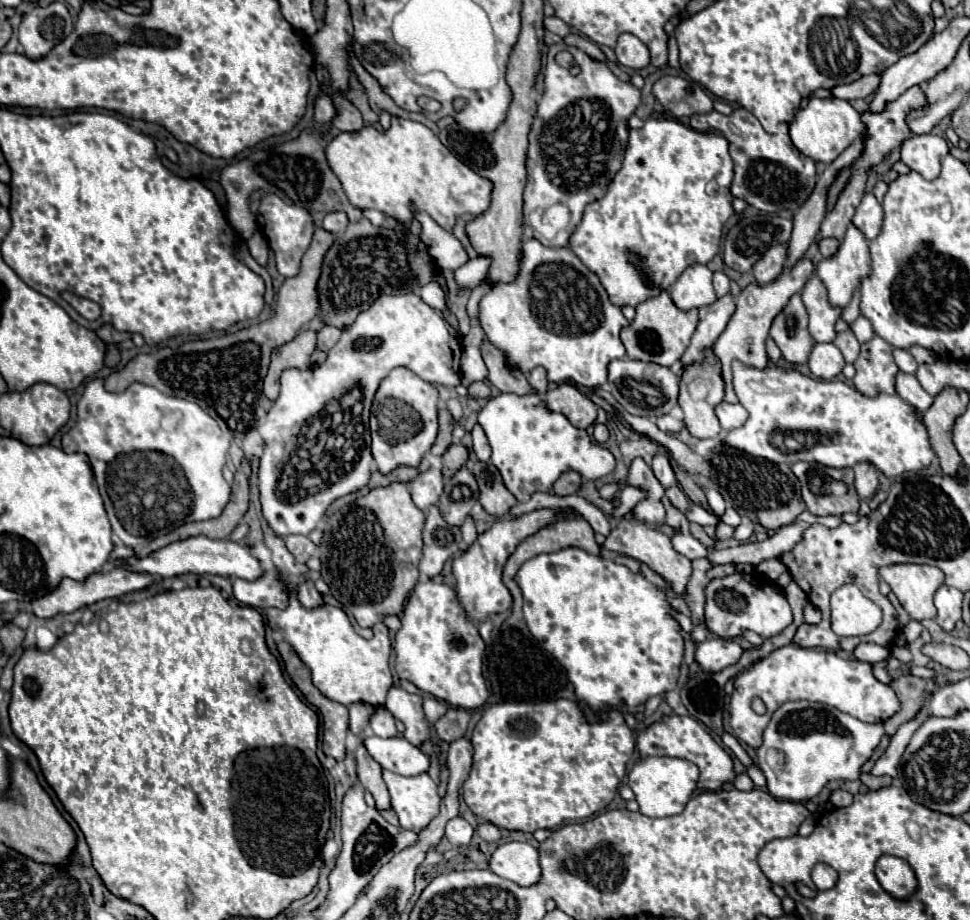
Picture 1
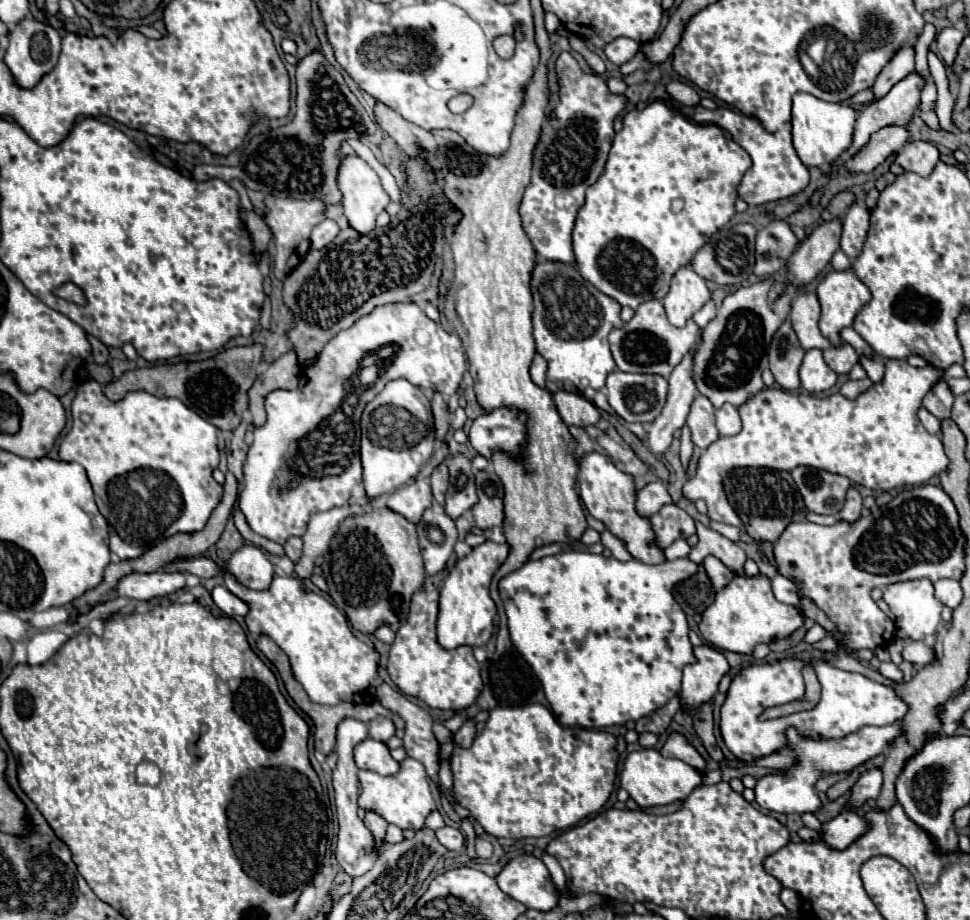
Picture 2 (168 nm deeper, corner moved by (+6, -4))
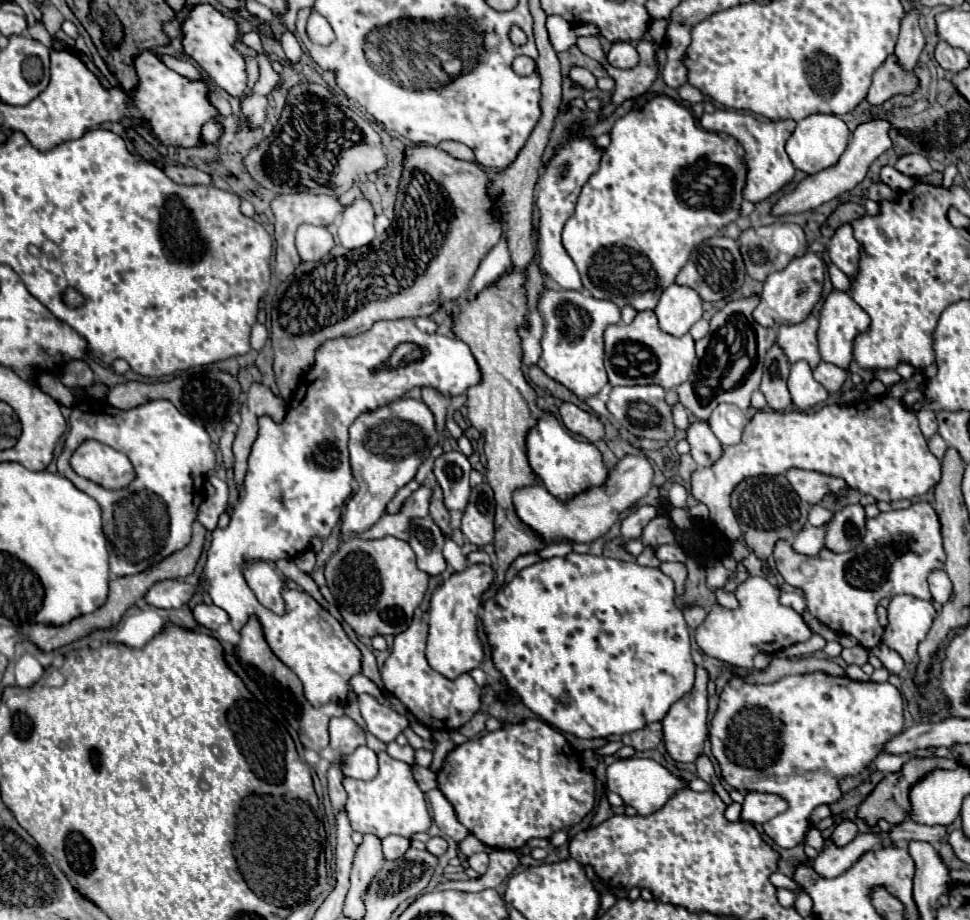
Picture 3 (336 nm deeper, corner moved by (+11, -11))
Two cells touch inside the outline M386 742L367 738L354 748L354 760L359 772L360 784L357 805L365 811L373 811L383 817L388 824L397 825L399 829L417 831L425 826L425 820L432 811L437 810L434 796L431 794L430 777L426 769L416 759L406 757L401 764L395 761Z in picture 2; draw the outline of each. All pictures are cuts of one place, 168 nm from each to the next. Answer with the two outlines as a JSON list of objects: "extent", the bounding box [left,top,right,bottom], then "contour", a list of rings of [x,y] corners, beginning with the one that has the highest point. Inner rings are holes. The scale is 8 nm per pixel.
[{"extent":[354,738,400,775],"contour":[[[367,738],[354,748],[354,760],[359,770],[374,771],[379,775],[394,775],[399,771],[400,763],[389,752],[386,742]]]},{"extent":[357,757,437,831],"contour":[[[406,757],[394,775],[383,776],[374,771],[359,770],[357,778],[360,784],[358,807],[377,813],[388,824],[397,825],[401,830],[417,831],[424,828],[427,816],[437,810],[434,796],[431,794],[430,777],[427,776],[424,765],[416,759]]]}]

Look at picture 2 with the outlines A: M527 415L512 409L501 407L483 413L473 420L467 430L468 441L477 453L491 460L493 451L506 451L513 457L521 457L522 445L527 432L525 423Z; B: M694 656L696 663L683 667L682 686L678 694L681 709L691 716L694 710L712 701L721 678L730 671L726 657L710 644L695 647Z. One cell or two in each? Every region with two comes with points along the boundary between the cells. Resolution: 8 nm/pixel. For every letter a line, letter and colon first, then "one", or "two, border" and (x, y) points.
A: one
B: one

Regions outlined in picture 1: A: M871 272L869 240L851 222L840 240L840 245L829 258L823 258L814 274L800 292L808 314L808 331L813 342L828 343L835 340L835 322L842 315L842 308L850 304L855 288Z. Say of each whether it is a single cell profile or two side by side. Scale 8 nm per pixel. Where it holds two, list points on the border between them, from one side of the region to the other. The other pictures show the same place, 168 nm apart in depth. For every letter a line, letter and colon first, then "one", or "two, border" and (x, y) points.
A: two, border (814, 274), (824, 284), (827, 299), (840, 309)

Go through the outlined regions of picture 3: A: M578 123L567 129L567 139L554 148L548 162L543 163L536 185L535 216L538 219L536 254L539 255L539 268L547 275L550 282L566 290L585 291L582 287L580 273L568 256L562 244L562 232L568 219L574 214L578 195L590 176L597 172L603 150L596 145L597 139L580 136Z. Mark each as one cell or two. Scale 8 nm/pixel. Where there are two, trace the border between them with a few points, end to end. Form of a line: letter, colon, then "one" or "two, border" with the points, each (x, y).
A: one

